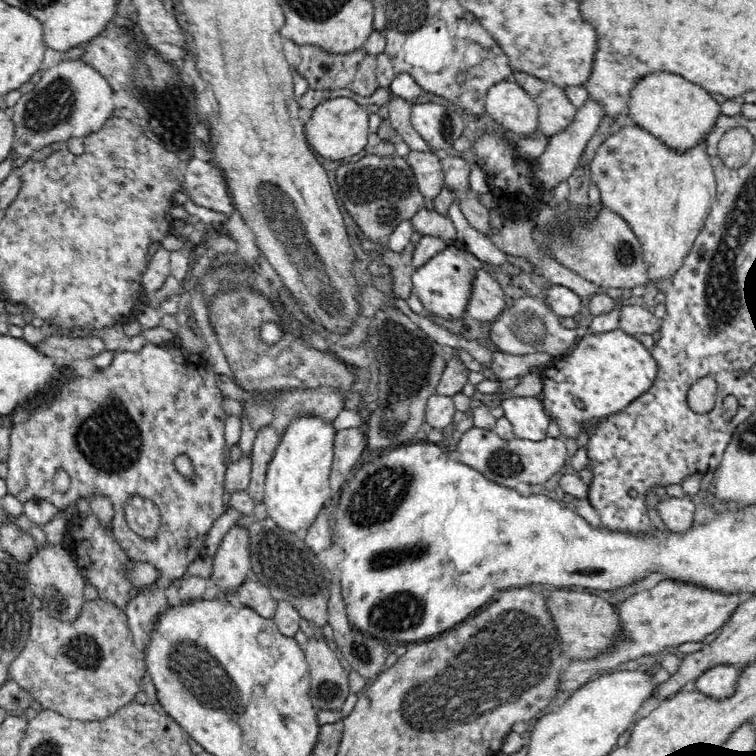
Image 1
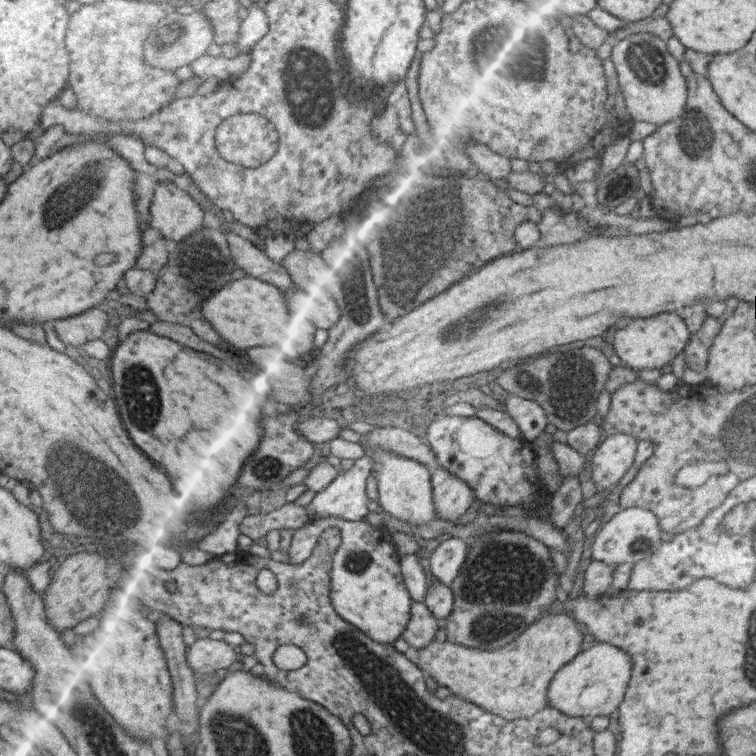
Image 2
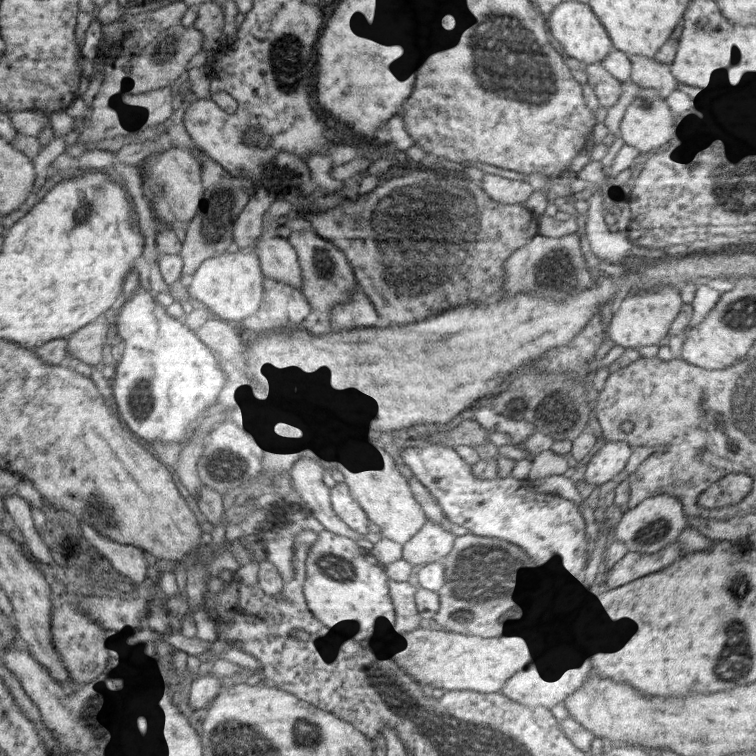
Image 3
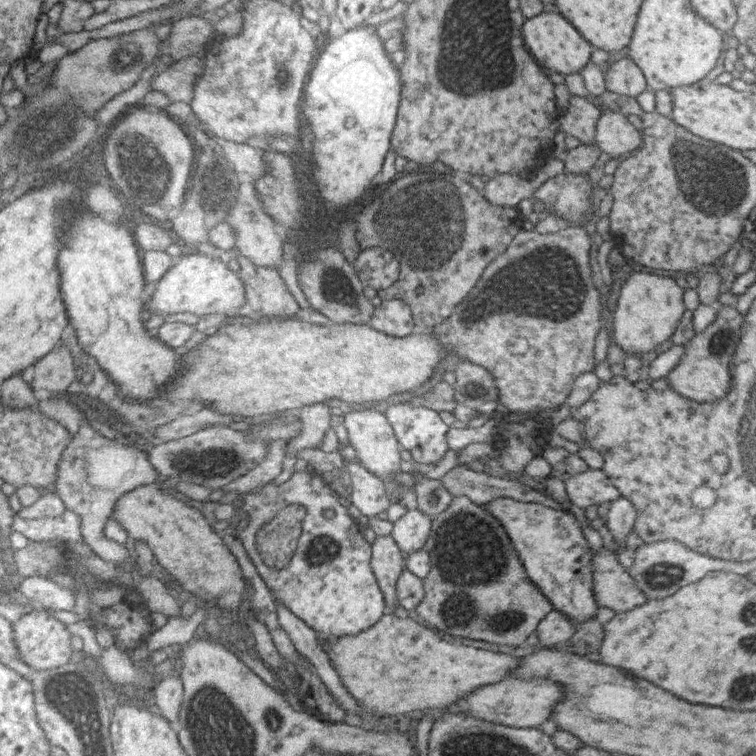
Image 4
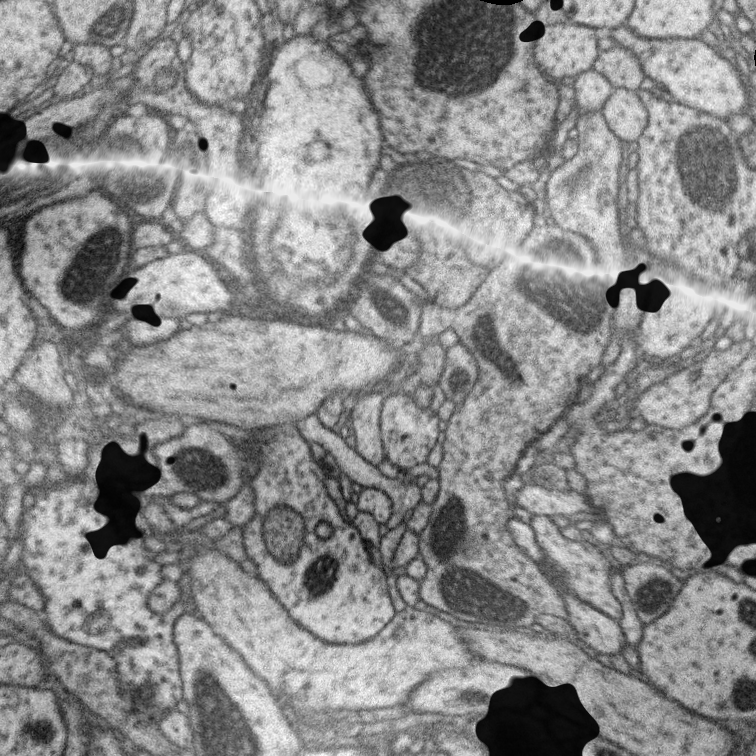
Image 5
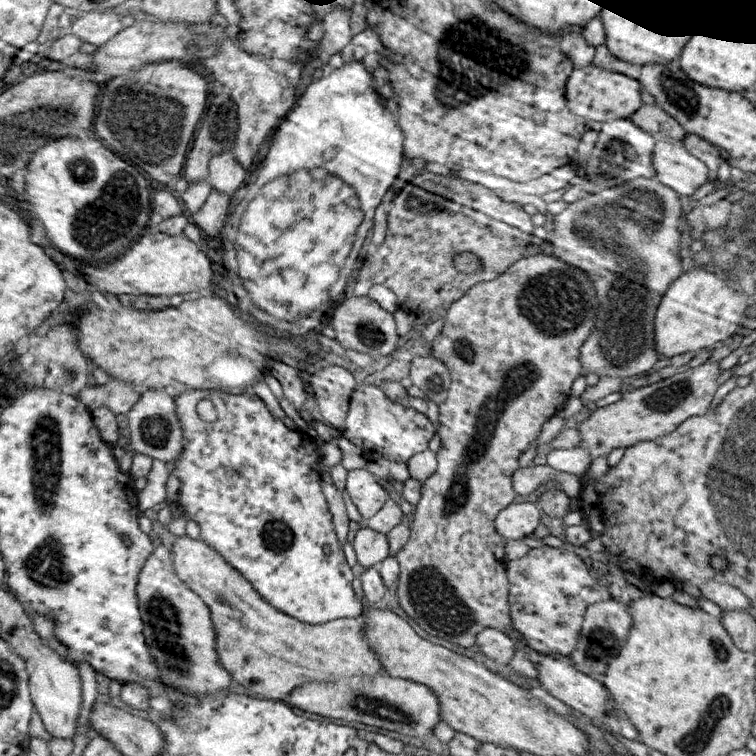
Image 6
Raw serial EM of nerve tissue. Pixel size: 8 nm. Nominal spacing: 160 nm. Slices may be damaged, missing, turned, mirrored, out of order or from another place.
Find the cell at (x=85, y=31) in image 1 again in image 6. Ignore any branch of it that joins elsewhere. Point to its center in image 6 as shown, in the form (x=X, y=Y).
(x=727, y=120)

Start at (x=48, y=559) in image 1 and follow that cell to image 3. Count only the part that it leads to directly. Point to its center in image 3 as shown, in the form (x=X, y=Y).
(x=162, y=61)

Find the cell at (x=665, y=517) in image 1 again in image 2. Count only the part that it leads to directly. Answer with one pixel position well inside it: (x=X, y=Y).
(x=204, y=655)

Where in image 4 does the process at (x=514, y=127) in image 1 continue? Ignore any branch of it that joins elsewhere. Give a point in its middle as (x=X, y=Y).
(x=663, y=567)

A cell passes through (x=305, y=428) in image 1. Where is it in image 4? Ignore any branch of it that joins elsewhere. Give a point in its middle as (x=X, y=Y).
(x=196, y=285)

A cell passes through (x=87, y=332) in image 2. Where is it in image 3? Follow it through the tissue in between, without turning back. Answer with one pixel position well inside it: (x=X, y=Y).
(x=86, y=344)

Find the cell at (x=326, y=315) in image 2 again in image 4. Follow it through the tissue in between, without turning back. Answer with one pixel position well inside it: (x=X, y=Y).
(x=258, y=237)

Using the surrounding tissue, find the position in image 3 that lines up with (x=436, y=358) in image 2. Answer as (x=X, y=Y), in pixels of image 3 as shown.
(x=438, y=388)

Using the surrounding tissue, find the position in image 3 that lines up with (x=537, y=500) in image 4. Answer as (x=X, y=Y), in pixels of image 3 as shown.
(x=544, y=504)

